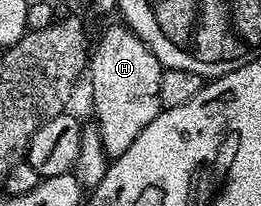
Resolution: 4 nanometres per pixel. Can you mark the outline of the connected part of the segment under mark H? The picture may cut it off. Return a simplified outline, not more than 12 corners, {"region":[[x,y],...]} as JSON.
{"region":[[122,23],[89,60],[108,158],[157,119],[163,64]]}

